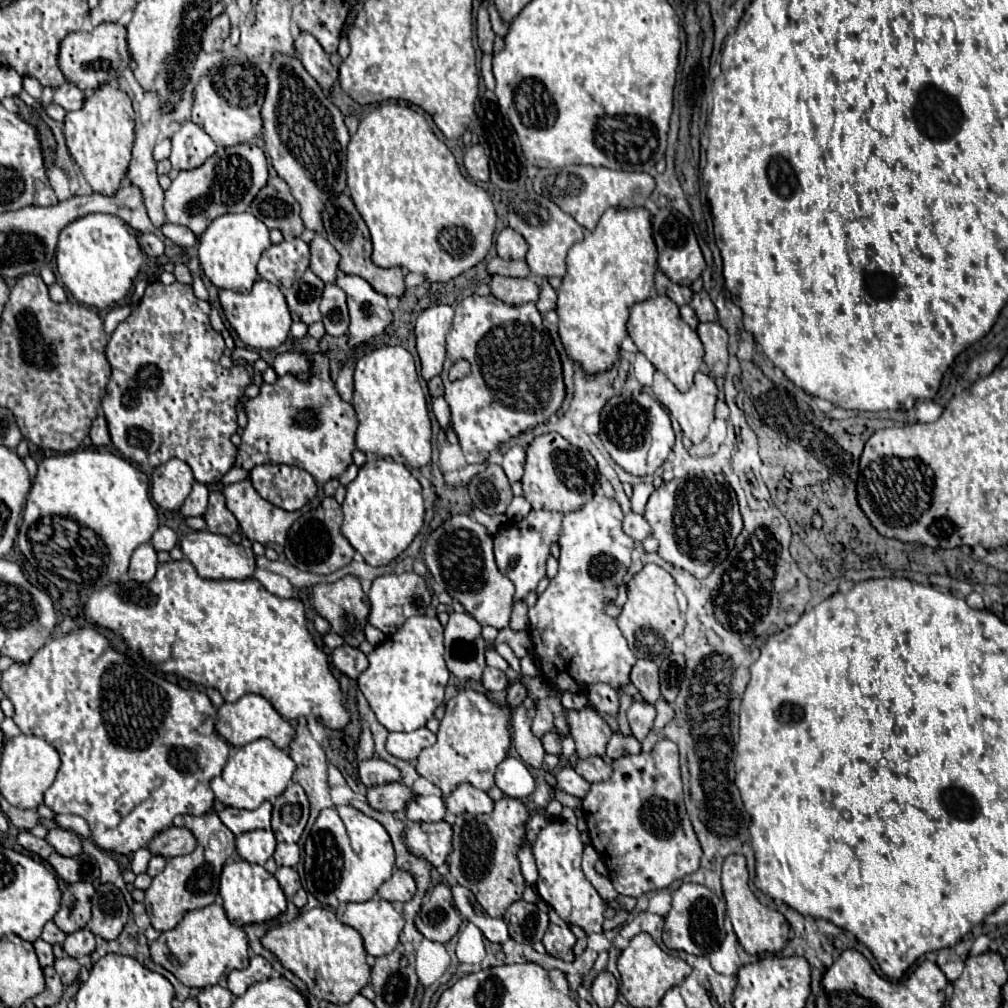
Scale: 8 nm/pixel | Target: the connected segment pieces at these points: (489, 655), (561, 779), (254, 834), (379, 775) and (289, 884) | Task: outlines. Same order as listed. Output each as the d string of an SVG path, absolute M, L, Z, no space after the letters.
M492 649L486 651L486 663L488 663L490 667L494 667L494 669L500 669L500 671L506 671L506 669L508 669L508 663L506 663L496 651L492 651Z
M564 767L564 769L556 775L556 779L558 779L558 787L560 787L562 791L570 793L570 795L584 797L584 795L590 791L590 783L588 783L582 775L578 775L574 769L570 769L570 767Z
M256 829L236 837L236 853L240 859L248 863L264 865L272 857L274 849L276 849L276 839L272 831Z
M372 757L368 761L362 761L358 765L358 775L362 779L362 783L366 787L372 787L372 785L386 785L386 783L394 783L394 781L402 781L402 775L400 775L400 769L386 763L384 759L380 757Z
M278 867L278 871L274 873L274 877L276 877L276 881L280 883L286 899L292 899L294 893L302 887L302 885L300 885L300 877L298 877L296 869L292 869L292 867Z

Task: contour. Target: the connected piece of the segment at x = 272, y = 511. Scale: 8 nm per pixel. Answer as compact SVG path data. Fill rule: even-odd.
M244 479L244 481L234 483L234 485L226 485L226 487L224 487L224 497L226 497L228 509L230 509L230 511L234 513L234 517L238 519L242 533L244 533L250 541L258 541L258 543L262 543L264 547L270 547L270 549L274 549L274 551L278 551L278 553L284 549L288 529L290 529L292 523L300 517L300 511L284 511L284 509L272 505L270 501L262 499L262 497L256 493L256 489L252 487L252 481L250 481L250 479Z

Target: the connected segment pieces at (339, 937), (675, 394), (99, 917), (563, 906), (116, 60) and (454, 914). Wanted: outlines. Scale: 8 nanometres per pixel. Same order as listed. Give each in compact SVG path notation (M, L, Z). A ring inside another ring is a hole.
M330 909L300 913L294 921L270 929L262 937L262 945L272 951L286 969L300 977L316 999L344 1005L370 983L370 965L366 963L360 933L338 921L336 913Z
M656 371L656 373L654 373L654 385L652 385L652 389L654 389L654 397L658 399L658 403L664 405L664 407L670 411L670 415L680 423L682 433L684 433L692 443L700 443L700 441L706 437L710 423L714 421L714 403L716 403L716 395L718 395L718 389L716 389L714 379L712 379L710 375L698 371L698 373L694 375L692 387L690 387L686 393L682 393L682 391L678 391L678 389L674 387L674 383L672 383L664 373Z
M102 883L92 897L92 919L86 925L94 935L112 941L120 935L128 921L130 909L116 885Z
M550 819L536 835L532 843L532 855L538 867L538 883L536 889L540 897L556 909L556 913L578 927L582 927L586 933L602 933L602 921L604 921L604 899L598 895L598 891L590 885L586 875L582 873L582 853L584 853L584 841L576 829L576 825L564 821L564 819Z
M100 23L90 33L70 33L60 45L60 69L68 81L80 85L84 91L96 91L106 83L114 83L126 67L130 67L130 53L126 47L126 27L118 23Z
M440 883L430 891L428 899L422 903L420 919L420 933L430 941L448 943L458 933L462 919L452 901L452 891L448 885Z

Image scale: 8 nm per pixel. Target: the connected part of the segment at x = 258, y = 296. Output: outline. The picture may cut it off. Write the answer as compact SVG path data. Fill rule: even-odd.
M258 279L254 283L254 289L244 295L244 293L236 293L236 291L226 291L220 289L220 303L224 309L224 315L230 323L230 327L238 333L238 337L252 349L278 349L288 333L290 333L290 325L292 325L292 317L290 311L286 307L286 299L280 291L278 285Z

